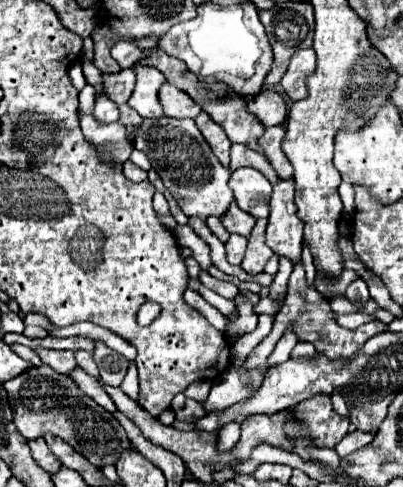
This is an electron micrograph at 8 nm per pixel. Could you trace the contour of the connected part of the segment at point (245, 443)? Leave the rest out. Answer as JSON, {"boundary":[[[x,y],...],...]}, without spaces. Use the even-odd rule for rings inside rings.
{"boundary":[[[276,412],[274,416],[256,414],[254,418],[248,418],[242,424],[242,436],[240,436],[238,444],[232,448],[232,456],[238,460],[248,458],[252,448],[256,448],[262,442],[274,444],[284,450],[292,450],[292,440],[288,440],[282,432],[288,422],[286,416],[288,416],[286,412]]]}

